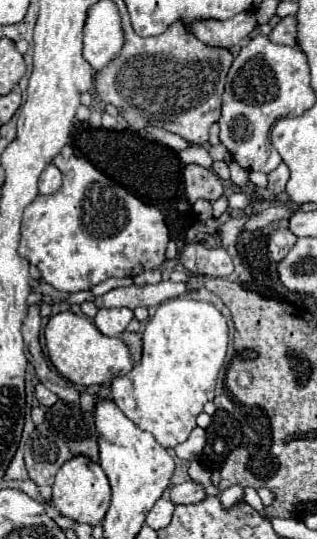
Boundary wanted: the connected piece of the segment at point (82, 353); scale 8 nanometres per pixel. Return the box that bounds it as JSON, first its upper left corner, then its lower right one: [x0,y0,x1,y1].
[45,311,133,387]

